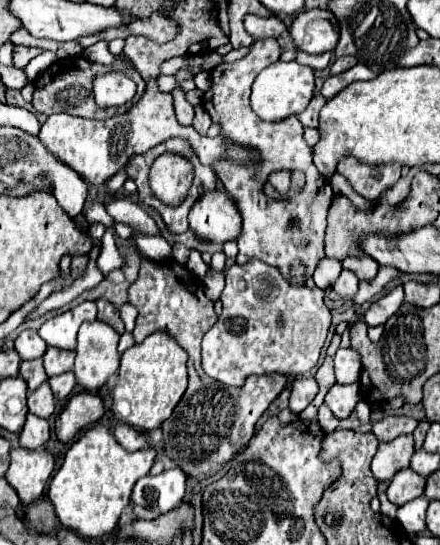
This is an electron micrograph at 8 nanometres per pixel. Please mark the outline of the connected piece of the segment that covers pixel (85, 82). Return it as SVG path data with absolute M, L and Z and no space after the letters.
M76 56L76 58L66 58L66 60L56 60L56 64L52 64L44 74L40 74L34 82L34 100L32 106L36 108L38 114L70 114L70 116L82 116L82 118L112 118L116 116L116 112L124 112L118 108L110 108L110 110L102 110L96 102L94 102L94 94L92 94L92 80L94 76L110 72L110 67L101 64L94 64L90 60L86 60L84 56Z

